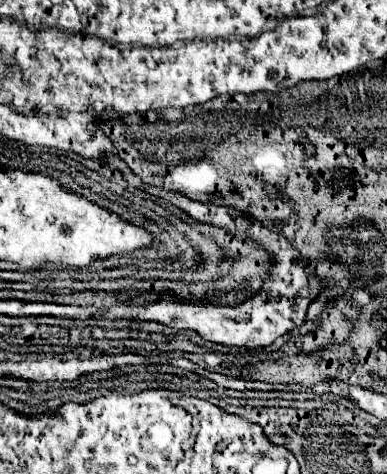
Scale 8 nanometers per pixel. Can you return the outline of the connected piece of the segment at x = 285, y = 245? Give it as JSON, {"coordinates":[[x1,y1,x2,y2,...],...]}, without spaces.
{"coordinates":[[251,222,253,238,261,240,269,252,275,254,275,266,271,268,271,276,265,282,263,292,253,298,237,304,237,306,221,306,221,304,205,304,205,302,181,302,171,294,163,294,159,302,147,306,131,306,127,308,127,320,143,322,159,322,177,330,193,330,203,340,213,344,223,344,233,350,263,350,269,348,279,336,299,328,305,324,307,306,323,292,327,286,325,278,309,276,305,270,305,258,299,254,291,240,283,234,273,234,261,228,259,222]]}

